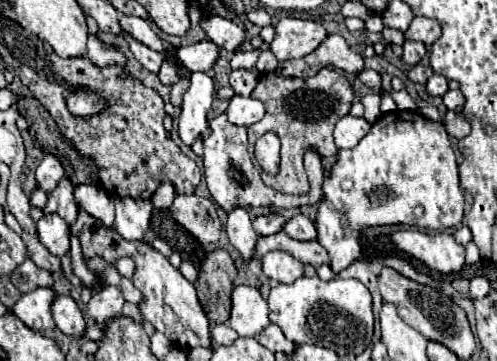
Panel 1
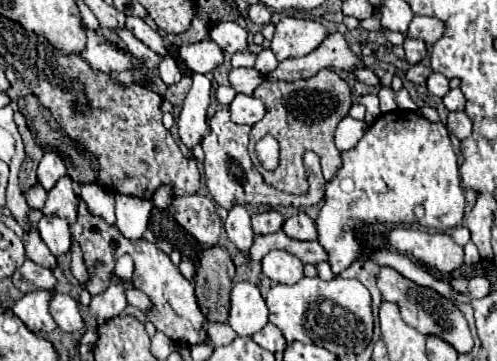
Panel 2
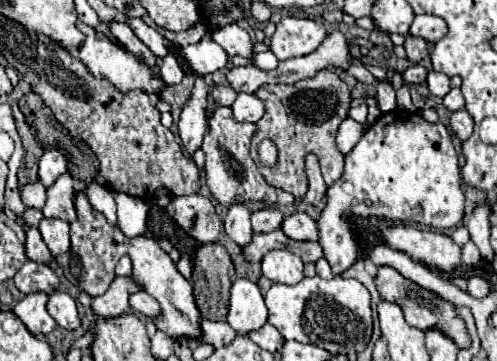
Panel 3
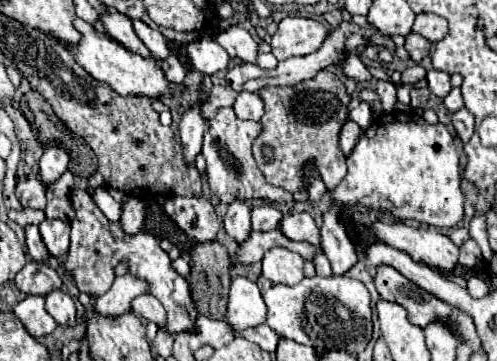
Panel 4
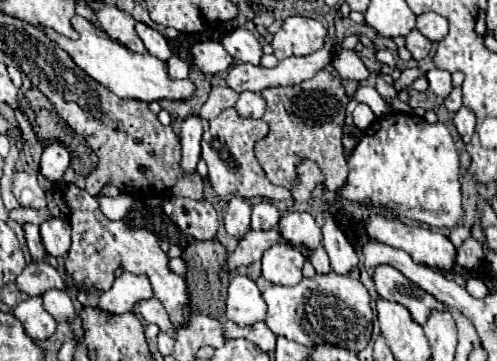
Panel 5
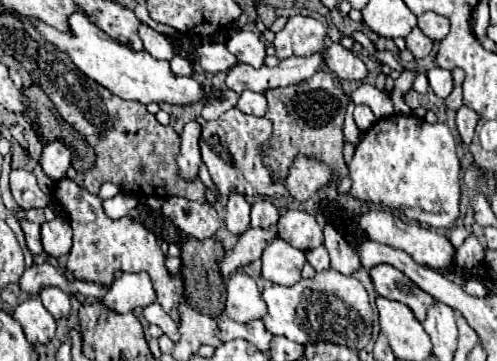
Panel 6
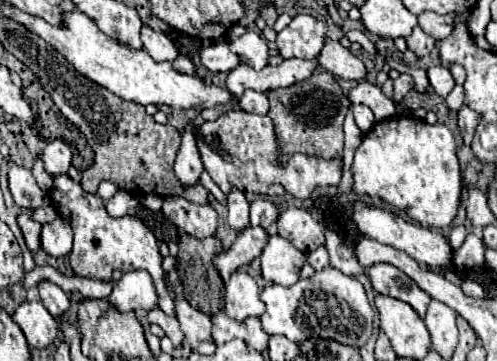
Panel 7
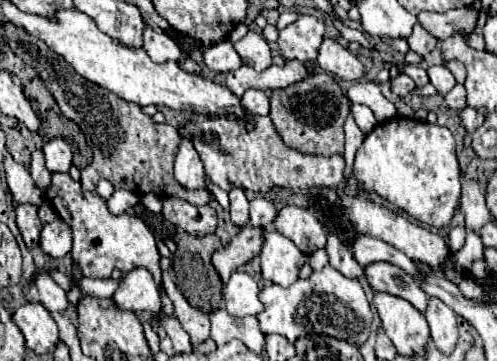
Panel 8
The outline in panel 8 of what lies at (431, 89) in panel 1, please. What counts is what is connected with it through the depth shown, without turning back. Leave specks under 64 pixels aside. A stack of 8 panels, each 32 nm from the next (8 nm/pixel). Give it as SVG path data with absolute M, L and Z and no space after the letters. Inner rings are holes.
M430 66L428 76L430 76L430 82L436 86L438 94L442 94L442 96L456 84L454 76L450 74L450 70L446 66Z

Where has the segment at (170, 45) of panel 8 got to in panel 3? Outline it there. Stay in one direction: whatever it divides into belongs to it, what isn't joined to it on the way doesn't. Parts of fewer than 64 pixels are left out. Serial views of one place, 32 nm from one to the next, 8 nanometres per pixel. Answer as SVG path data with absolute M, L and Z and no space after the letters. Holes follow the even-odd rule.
M132 18L130 20L130 26L132 26L132 30L134 30L134 34L154 52L154 56L158 56L158 58L164 58L166 54L168 54L168 48L166 48L166 42L164 42L164 36L158 32L158 30L154 30L154 28L150 28L144 20L136 20L136 18Z

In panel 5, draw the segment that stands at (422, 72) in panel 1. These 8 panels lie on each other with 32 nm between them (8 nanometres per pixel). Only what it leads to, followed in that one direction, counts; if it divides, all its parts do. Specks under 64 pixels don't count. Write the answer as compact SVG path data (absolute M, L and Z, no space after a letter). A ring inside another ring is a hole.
M406 68L404 72L402 72L402 76L394 82L394 88L396 88L396 92L402 92L402 90L406 90L418 76L422 76L422 72L418 70L418 68Z

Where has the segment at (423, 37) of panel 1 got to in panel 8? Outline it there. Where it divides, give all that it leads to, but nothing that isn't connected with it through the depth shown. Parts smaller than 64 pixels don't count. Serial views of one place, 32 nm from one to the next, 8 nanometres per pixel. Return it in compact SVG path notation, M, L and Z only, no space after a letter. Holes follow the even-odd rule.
M464 6L464 8L454 8L448 12L420 12L418 22L434 34L438 40L446 40L458 32L470 34L476 28L478 22L478 12L474 6Z

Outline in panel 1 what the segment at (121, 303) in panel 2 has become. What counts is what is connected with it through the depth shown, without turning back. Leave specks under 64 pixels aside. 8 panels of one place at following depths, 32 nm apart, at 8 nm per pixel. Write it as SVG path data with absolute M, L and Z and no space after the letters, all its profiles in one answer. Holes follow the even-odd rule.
M106 286L98 294L92 294L92 300L88 304L88 316L96 322L108 322L110 318L118 316L124 306L124 294L116 286Z

